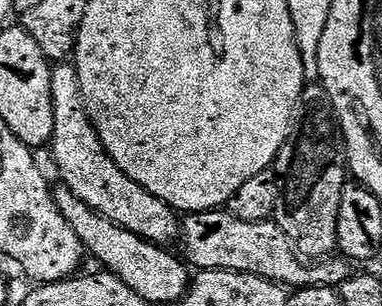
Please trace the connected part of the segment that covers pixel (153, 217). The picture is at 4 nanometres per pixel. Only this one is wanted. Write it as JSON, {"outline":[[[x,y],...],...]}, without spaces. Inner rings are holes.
{"outline":[[[59,62],[51,69],[51,89],[53,90],[53,138],[49,153],[59,167],[62,183],[81,202],[85,202],[95,212],[100,212],[117,226],[137,234],[143,240],[160,246],[170,245],[170,240],[178,241],[181,236],[181,220],[174,208],[161,202],[155,196],[148,196],[140,184],[134,184],[113,162],[113,158],[99,141],[97,130],[87,113],[85,98],[81,94],[81,82],[74,63]],[[135,199],[147,202],[147,208],[139,208]]]}

